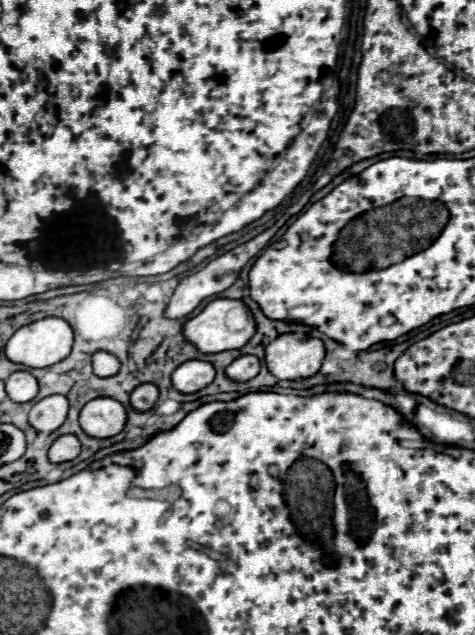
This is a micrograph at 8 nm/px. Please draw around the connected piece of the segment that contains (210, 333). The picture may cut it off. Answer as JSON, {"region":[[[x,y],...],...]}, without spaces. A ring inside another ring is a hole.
{"region":[[[214,299],[210,301],[204,311],[192,319],[188,319],[182,327],[182,335],[188,343],[192,343],[200,353],[220,353],[230,349],[240,349],[248,343],[248,339],[254,335],[256,323],[248,311],[248,307],[242,301],[234,299]]]}

